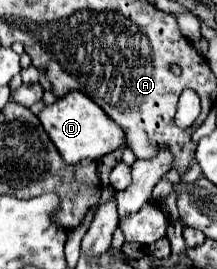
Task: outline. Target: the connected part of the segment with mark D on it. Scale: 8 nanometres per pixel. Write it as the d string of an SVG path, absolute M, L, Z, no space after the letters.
M72 91L66 97L60 97L56 103L42 109L38 115L46 133L50 135L52 143L58 147L62 159L68 165L76 165L82 159L100 159L106 153L116 151L118 147L126 145L126 135L120 125L116 125L90 97L80 91Z

